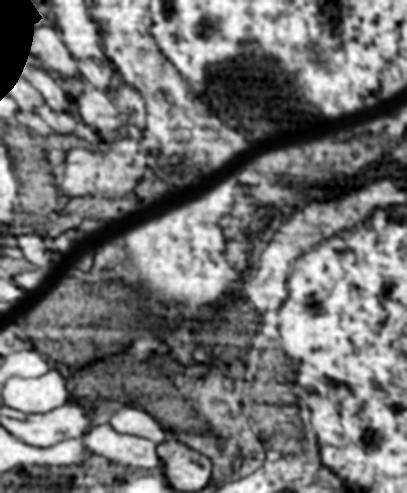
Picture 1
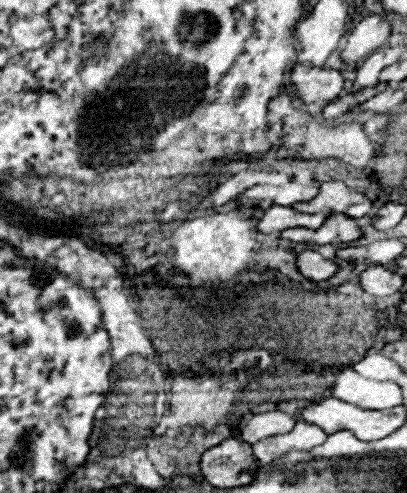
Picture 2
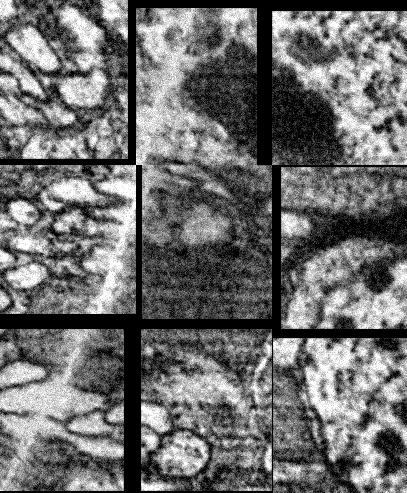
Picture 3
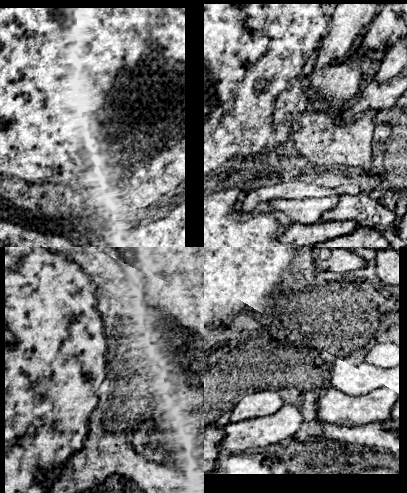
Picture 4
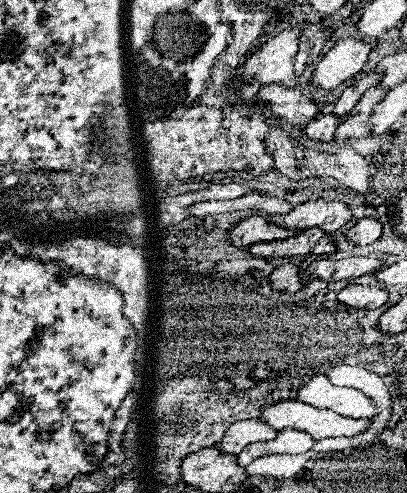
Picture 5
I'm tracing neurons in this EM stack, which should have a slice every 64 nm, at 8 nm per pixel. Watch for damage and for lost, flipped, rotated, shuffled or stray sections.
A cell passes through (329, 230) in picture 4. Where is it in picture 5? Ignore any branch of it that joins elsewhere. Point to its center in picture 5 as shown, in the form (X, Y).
(253, 230)

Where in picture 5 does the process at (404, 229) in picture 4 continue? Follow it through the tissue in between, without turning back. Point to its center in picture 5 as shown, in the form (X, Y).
(368, 230)

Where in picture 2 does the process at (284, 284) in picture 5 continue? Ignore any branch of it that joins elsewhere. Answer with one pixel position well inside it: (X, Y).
(314, 267)

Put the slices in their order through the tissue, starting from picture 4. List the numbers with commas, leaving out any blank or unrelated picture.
4, 1, 2, 3, 5

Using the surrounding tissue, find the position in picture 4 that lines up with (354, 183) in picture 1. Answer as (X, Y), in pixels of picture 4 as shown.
(20, 221)

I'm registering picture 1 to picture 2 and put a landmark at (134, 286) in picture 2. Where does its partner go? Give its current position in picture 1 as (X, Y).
(252, 255)

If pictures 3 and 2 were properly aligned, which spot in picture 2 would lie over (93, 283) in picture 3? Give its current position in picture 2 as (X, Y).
(313, 291)

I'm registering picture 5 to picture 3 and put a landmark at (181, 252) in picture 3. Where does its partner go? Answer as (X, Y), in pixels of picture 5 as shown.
(215, 278)

